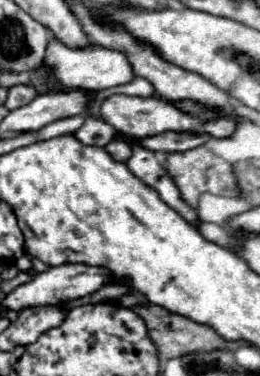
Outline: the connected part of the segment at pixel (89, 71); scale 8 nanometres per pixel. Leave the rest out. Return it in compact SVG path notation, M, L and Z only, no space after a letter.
M54 39L46 51L46 63L50 67L54 67L56 79L62 81L66 89L82 87L82 89L90 89L90 91L102 91L108 87L130 83L134 79L134 73L132 73L128 59L122 53L104 49L100 45L90 45L86 49L70 49Z

